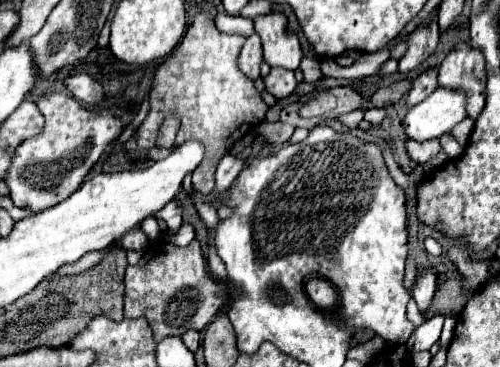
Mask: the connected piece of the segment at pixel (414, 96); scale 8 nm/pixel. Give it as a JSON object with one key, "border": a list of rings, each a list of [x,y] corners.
{"border":[[[434,68],[424,70],[424,72],[412,82],[412,88],[410,88],[406,106],[408,106],[408,108],[416,106],[416,104],[422,102],[424,98],[428,98],[436,88],[438,88],[438,72],[434,72]]]}

